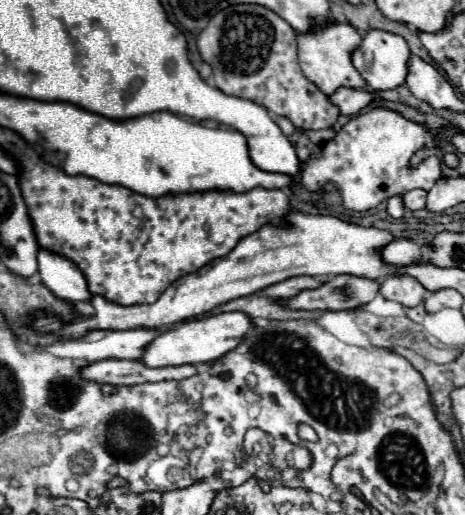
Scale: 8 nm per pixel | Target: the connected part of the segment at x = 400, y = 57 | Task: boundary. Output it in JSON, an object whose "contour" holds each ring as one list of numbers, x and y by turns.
{"contour":[[376,29,368,31,368,35,362,39,360,49,356,49,356,53,352,53,354,67,366,79,368,87,372,87,376,91,388,91,388,89,396,89,396,87,404,85,404,81,408,77,408,59,410,59,410,49,400,35,392,35,392,33,376,31]]}

